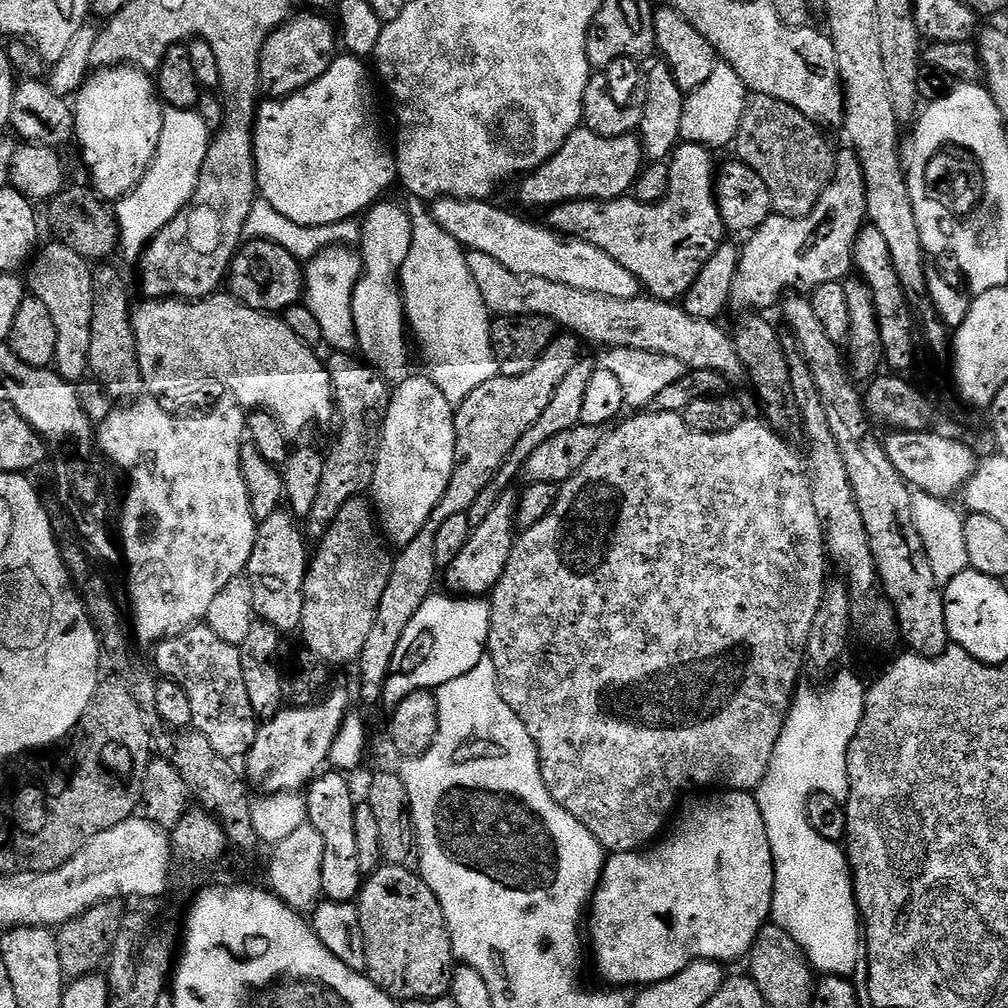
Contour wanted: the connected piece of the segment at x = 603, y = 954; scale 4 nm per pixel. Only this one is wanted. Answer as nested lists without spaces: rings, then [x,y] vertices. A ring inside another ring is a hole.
[[[716,790],[711,794],[704,794],[701,800],[696,800],[684,813],[679,813],[680,821],[676,825],[671,825],[670,831],[667,833],[668,840],[661,839],[655,846],[649,846],[639,852],[618,852],[607,857],[604,873],[600,876],[600,884],[590,901],[590,920],[592,916],[592,944],[590,940],[590,952],[596,955],[596,968],[600,971],[600,976],[604,980],[609,980],[609,985],[620,986],[616,984],[636,984],[635,986],[647,986],[649,984],[657,984],[663,980],[674,978],[674,974],[678,974],[682,970],[686,970],[686,966],[690,966],[695,960],[718,960],[721,962],[729,962],[728,960],[743,961],[747,957],[748,952],[754,946],[754,938],[758,938],[758,930],[762,930],[765,924],[769,923],[772,914],[772,895],[774,894],[774,858],[770,850],[770,838],[766,834],[766,822],[762,818],[762,810],[758,806],[755,795],[751,792],[734,792],[731,790]]]

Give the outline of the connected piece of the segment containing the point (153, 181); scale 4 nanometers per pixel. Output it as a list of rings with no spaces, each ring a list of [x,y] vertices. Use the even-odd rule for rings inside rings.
[[[168,108],[162,118],[162,132],[158,134],[158,148],[146,174],[121,200],[115,201],[116,221],[120,227],[119,255],[132,262],[139,261],[140,255],[148,243],[156,237],[184,207],[192,202],[192,195],[198,186],[198,178],[202,174],[202,162],[206,162],[206,150],[210,133],[206,130],[206,122],[191,108]]]

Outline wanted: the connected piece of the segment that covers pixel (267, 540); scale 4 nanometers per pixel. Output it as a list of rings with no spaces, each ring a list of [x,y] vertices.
[[[277,510],[265,520],[259,521],[254,550],[246,575],[250,590],[254,590],[254,610],[257,617],[282,634],[295,633],[302,622],[304,605],[304,583],[310,563],[310,548],[304,545],[297,517],[287,510]]]

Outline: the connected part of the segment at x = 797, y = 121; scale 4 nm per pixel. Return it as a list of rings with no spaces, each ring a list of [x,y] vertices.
[[[770,94],[749,95],[734,141],[735,155],[766,182],[775,215],[806,218],[818,206],[822,190],[830,186],[836,173],[836,152],[820,132],[823,132],[821,125],[794,110],[790,102],[778,102]]]

